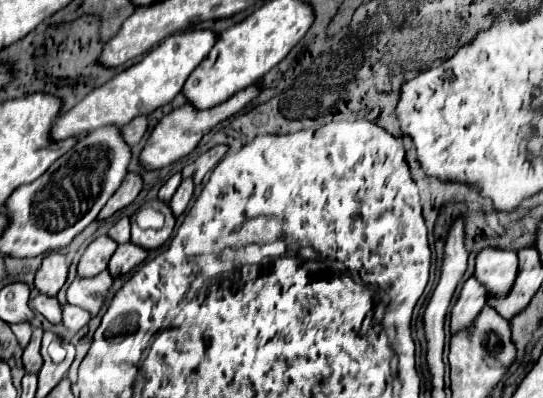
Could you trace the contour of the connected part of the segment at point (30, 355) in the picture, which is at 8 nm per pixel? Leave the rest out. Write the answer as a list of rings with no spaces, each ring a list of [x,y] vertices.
[[[33,330],[33,336],[31,336],[31,344],[25,348],[23,352],[23,364],[25,364],[25,370],[27,372],[39,372],[43,360],[41,360],[41,354],[39,354],[39,348],[41,348],[41,338],[43,338],[43,330]]]

